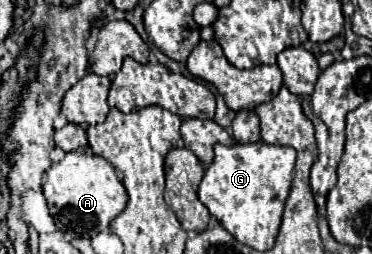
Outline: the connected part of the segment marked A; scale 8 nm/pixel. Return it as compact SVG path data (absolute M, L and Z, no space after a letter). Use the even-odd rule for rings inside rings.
M70 151L62 161L52 163L42 191L56 227L64 233L76 235L88 235L92 229L106 231L110 221L124 211L128 201L126 189L122 181L118 181L112 163L98 155L86 155L80 151Z

